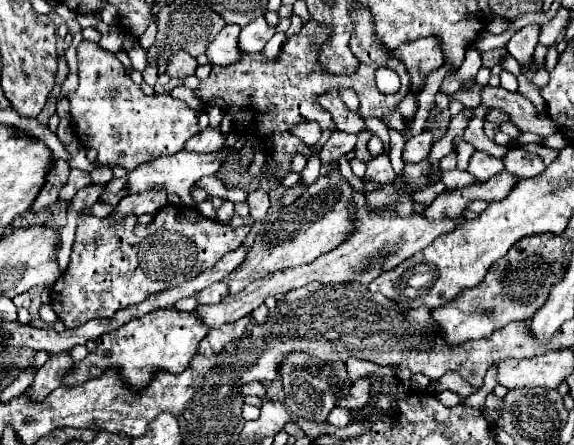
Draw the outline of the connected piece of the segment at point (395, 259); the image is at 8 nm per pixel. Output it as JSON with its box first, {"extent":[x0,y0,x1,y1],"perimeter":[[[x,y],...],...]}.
{"extent":[196,192,464,328],"perimeter":[[[358,192],[354,194],[354,202],[356,202],[356,214],[358,214],[358,220],[360,220],[360,228],[356,230],[356,234],[352,234],[338,248],[334,248],[332,252],[326,252],[326,254],[318,256],[310,264],[288,268],[288,270],[280,270],[280,272],[272,272],[272,274],[268,274],[268,276],[264,276],[264,278],[248,284],[242,292],[236,295],[229,295],[226,300],[222,300],[222,304],[198,306],[196,314],[210,328],[216,328],[216,326],[230,324],[230,322],[236,322],[236,320],[248,316],[268,296],[286,294],[286,292],[290,292],[294,288],[302,288],[302,286],[306,286],[310,282],[334,284],[334,282],[352,282],[352,280],[356,280],[356,282],[362,282],[362,284],[370,284],[382,272],[396,268],[406,258],[414,256],[416,252],[424,250],[426,246],[430,246],[438,236],[456,230],[464,222],[464,216],[446,218],[446,220],[428,220],[424,214],[398,216],[396,210],[392,210],[392,208],[384,208],[384,210],[376,212],[376,210],[372,210],[368,206],[366,196],[362,196]]]}

